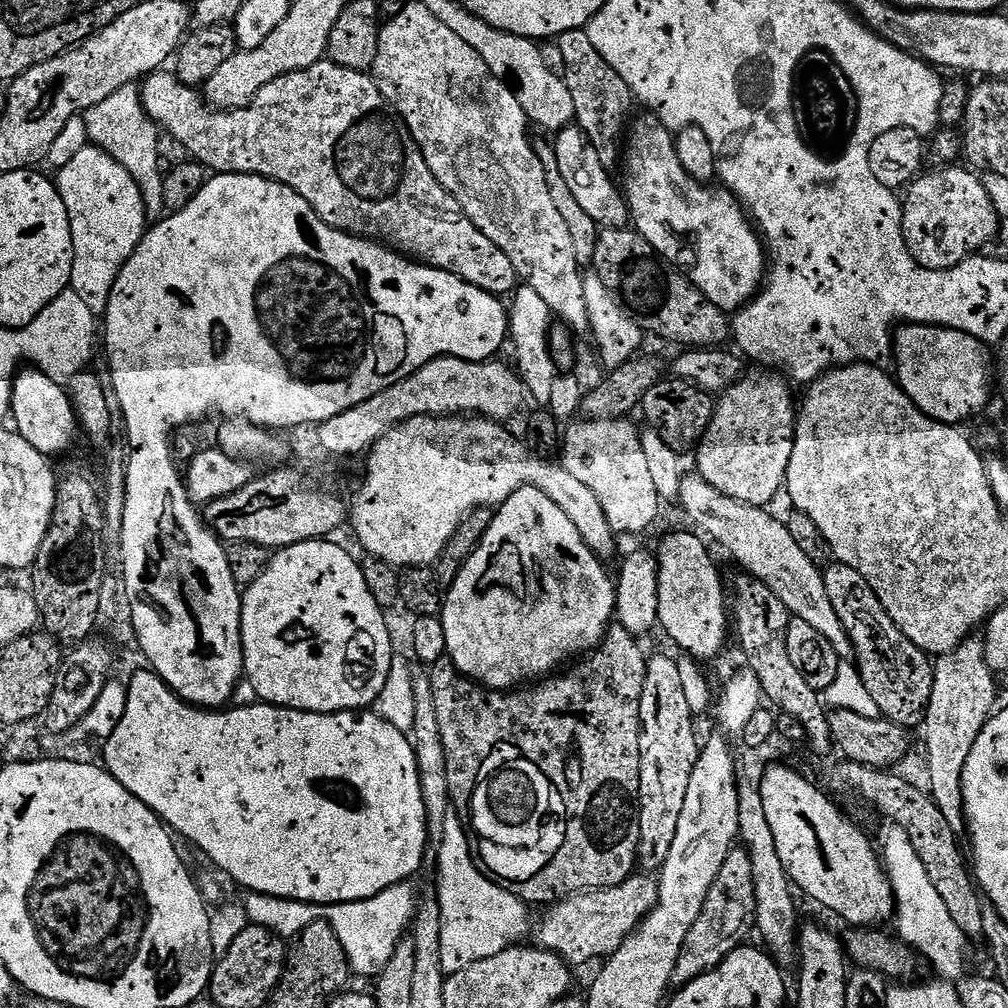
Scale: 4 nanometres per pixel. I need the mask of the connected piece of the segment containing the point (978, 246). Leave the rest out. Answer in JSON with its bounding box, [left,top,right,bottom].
[902,167,1000,268]

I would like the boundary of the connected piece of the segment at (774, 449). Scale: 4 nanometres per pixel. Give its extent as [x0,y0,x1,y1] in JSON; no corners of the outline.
[694,371,798,508]

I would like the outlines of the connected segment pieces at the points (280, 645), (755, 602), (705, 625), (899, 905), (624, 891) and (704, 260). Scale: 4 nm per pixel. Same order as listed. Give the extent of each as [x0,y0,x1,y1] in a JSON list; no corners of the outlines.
[[240,539,394,712],[734,574,834,756],[658,531,730,662],[882,826,970,982],[536,874,660,966],[622,114,766,314]]

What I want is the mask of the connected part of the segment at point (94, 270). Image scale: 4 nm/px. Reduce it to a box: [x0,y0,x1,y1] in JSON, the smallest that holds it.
[47,115,149,318]

